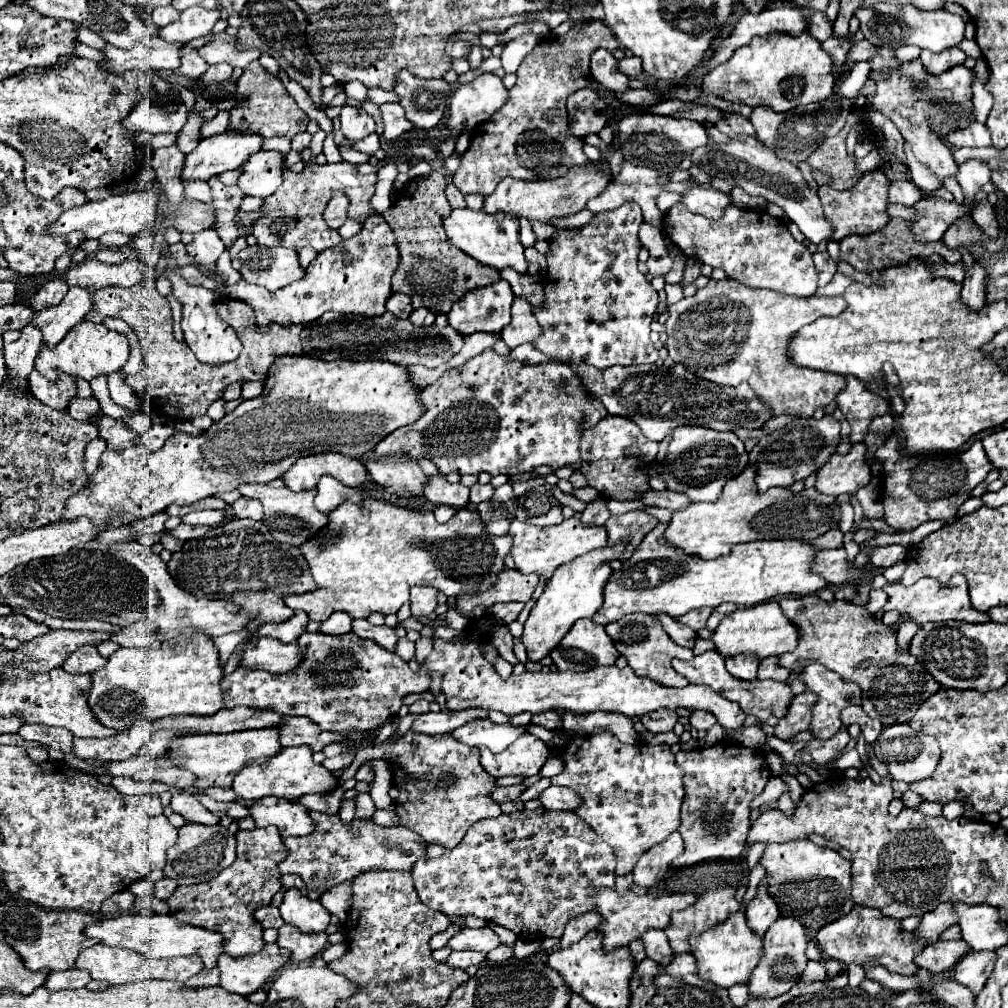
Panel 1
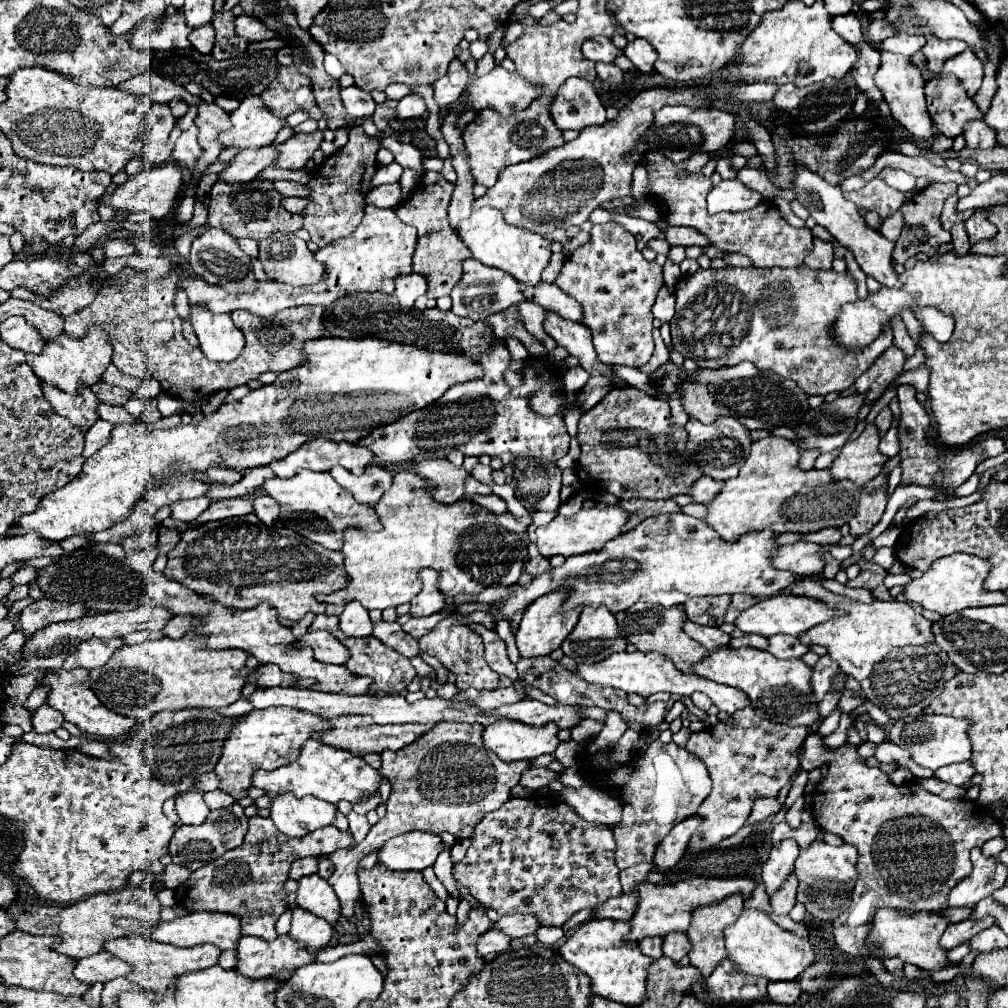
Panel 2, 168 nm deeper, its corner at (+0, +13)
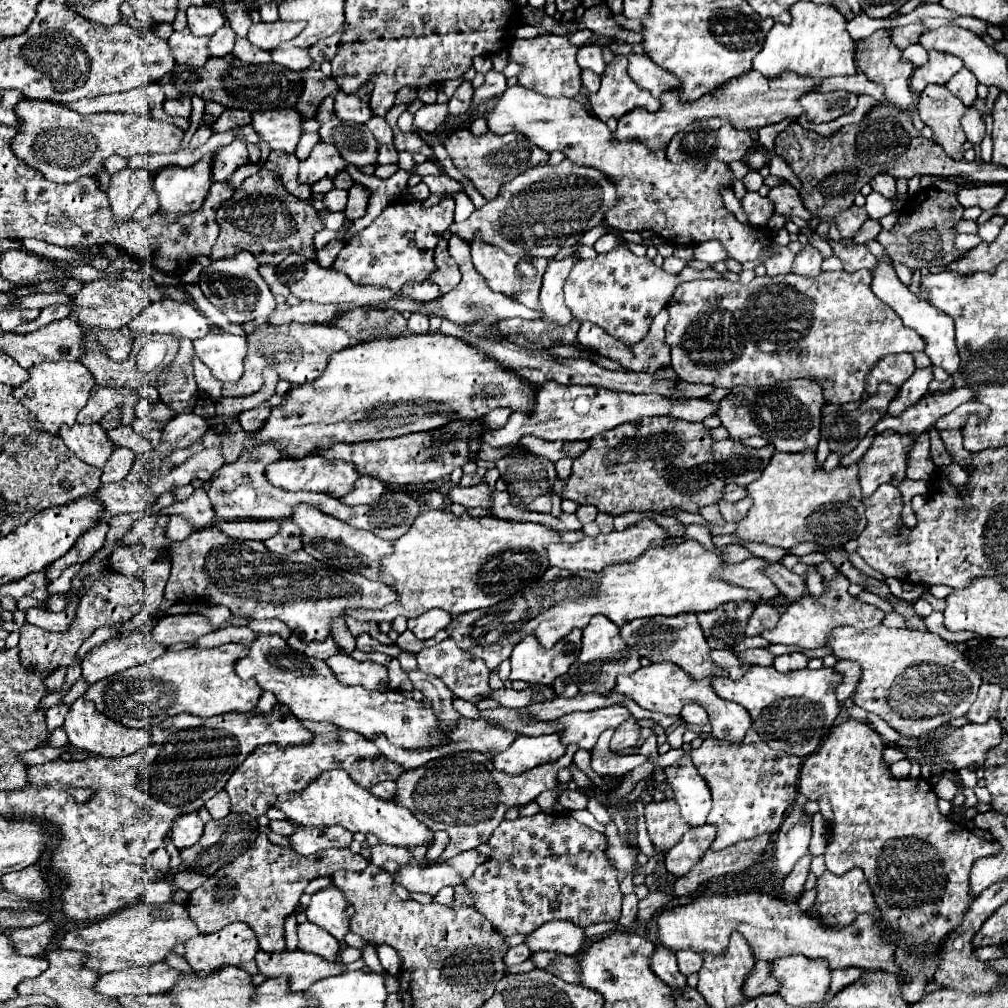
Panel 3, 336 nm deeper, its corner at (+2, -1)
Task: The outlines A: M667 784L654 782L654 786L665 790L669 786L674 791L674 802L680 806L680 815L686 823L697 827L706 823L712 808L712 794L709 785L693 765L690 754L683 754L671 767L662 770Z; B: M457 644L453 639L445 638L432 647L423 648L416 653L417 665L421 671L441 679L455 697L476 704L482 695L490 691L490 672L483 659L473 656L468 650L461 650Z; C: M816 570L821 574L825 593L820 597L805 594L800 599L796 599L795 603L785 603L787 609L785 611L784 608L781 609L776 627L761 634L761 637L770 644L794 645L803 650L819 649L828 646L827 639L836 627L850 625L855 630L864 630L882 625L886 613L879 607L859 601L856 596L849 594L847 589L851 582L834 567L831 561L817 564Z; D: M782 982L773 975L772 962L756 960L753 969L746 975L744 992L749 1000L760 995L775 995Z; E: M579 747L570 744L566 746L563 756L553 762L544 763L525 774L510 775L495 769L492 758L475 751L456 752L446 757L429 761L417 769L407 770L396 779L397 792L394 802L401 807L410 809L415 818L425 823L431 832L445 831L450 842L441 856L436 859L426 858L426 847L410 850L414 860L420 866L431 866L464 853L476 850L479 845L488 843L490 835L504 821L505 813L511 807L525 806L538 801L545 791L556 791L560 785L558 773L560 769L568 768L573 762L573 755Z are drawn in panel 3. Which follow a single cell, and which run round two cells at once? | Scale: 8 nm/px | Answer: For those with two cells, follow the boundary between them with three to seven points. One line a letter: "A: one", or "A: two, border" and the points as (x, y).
A: one
B: one
C: one
D: one
E: one

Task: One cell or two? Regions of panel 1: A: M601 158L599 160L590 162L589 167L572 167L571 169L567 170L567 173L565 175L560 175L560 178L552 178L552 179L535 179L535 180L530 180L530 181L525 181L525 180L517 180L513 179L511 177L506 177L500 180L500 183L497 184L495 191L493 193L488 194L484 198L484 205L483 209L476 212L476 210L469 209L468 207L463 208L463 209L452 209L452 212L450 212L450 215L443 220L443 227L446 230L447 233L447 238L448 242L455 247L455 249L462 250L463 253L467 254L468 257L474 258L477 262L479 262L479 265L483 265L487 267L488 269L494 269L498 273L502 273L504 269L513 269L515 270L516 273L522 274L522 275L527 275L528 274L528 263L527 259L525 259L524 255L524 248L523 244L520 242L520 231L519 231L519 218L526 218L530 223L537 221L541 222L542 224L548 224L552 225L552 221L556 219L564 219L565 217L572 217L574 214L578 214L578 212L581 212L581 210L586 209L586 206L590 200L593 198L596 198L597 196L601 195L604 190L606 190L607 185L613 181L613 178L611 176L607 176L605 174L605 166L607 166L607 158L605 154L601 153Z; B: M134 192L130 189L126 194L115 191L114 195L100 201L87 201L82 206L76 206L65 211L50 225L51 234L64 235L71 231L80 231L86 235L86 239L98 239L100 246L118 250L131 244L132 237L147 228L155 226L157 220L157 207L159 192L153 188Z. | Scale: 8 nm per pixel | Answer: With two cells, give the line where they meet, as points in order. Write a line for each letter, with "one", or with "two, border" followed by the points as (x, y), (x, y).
A: two, border (482, 210), (486, 213), (510, 213), (518, 219)
B: two, border (131, 237), (127, 233), (120, 231), (106, 231), (98, 239)

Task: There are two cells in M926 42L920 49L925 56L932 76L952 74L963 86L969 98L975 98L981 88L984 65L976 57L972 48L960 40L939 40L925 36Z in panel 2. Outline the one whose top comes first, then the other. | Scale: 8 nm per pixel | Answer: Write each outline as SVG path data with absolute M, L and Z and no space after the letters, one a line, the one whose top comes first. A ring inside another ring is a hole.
M930 35L925 36L925 39L924 47L920 51L923 52L930 74L933 77L940 76L945 61L968 49L967 43L960 40L939 40Z
M968 48L956 57L950 57L940 72L940 75L954 75L969 98L976 97L984 76L984 65L973 51Z

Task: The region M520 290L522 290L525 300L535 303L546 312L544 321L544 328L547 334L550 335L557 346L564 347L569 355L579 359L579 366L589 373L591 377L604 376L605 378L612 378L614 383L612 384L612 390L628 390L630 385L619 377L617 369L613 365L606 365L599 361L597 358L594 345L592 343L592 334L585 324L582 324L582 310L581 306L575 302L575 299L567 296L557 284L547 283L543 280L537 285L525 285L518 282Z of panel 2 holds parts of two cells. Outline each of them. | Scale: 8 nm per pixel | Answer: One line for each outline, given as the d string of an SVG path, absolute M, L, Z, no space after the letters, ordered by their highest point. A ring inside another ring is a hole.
M543 280L537 285L525 285L518 282L525 300L543 307L545 312L552 312L559 317L572 322L582 322L581 306L575 299L567 296L557 284L547 283Z
M546 312L544 328L557 346L564 347L569 355L579 359L579 366L589 373L591 377L604 376L612 378L612 390L628 390L630 385L619 377L613 365L606 365L597 358L592 334L582 322L572 322L559 315Z

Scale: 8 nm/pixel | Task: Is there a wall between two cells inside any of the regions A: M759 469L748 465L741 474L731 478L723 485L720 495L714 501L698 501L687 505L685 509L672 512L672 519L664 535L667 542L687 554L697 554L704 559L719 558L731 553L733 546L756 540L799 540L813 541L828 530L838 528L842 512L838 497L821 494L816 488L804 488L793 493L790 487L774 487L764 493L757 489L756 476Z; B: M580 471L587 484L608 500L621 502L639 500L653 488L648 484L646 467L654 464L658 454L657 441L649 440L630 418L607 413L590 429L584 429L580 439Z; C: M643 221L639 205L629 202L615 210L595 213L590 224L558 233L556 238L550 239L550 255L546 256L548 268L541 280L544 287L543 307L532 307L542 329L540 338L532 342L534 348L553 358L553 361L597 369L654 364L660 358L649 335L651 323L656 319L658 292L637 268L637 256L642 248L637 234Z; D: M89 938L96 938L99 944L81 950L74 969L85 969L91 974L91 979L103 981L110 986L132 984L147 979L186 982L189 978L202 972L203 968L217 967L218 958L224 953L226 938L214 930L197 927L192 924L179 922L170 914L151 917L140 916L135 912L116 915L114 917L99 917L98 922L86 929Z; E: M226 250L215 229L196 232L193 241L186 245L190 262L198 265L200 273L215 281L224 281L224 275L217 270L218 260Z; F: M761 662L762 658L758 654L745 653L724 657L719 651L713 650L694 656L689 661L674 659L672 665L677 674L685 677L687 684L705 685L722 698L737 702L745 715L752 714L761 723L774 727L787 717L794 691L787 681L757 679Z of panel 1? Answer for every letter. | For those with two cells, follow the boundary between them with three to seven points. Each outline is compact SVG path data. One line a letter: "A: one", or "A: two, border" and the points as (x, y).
A: one
B: one
C: one
D: two, border (99, 943), (126, 947), (147, 957), (175, 957), (195, 954), (200, 958), (204, 967)
E: one
F: two, border (724, 657), (725, 667), (733, 675), (748, 681), (756, 679)

